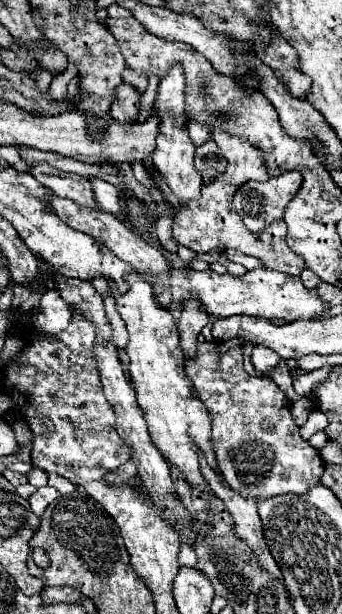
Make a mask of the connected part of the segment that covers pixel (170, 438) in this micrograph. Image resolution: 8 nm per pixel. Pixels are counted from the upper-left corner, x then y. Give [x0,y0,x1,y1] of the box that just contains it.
[111,273,217,491]

